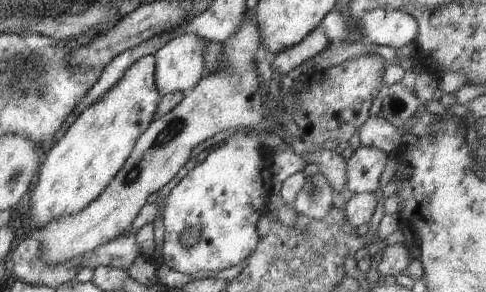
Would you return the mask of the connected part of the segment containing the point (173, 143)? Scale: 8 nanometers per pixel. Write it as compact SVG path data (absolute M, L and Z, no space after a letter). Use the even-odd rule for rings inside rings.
M245 17L237 32L221 43L218 65L210 73L205 73L197 86L187 92L171 112L153 120L137 139L135 148L109 186L80 213L61 215L39 229L41 262L63 264L85 253L92 253L97 247L127 233L149 195L161 190L177 176L195 146L229 128L250 129L260 125L262 97L254 57L259 42L258 25Z

